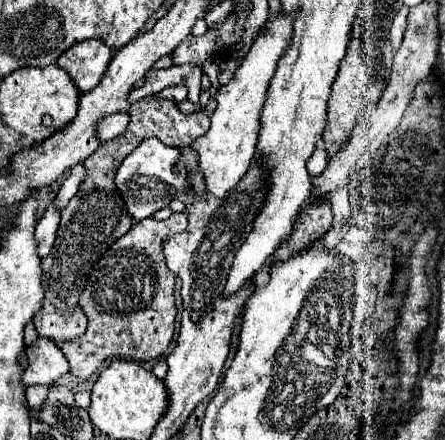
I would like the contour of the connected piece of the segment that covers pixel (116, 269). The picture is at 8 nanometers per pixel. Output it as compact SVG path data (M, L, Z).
M173 213L165 221L157 221L153 217L147 217L139 223L135 223L123 237L119 237L101 257L93 263L91 271L87 273L87 281L83 287L83 293L79 295L79 307L83 309L87 317L87 331L81 337L75 337L71 341L59 343L57 347L63 351L65 359L71 365L71 375L79 379L89 379L107 359L133 359L133 361L151 361L163 355L175 333L175 275L167 269L163 261L163 249L161 241L169 233L179 233L187 227L187 215L185 213Z

